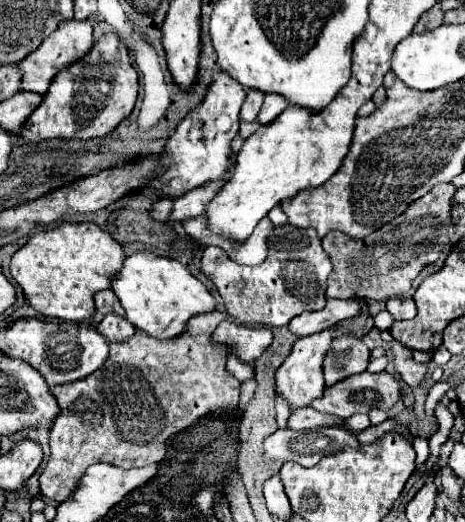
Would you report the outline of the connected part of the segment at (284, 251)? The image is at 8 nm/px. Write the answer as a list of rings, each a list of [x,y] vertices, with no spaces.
[[[297,228],[297,234],[275,230],[269,242],[269,256],[259,266],[243,266],[227,258],[217,246],[207,246],[201,258],[201,272],[217,286],[227,314],[241,324],[287,326],[305,310],[321,310],[327,302],[325,288],[331,262],[321,248],[313,228]]]

